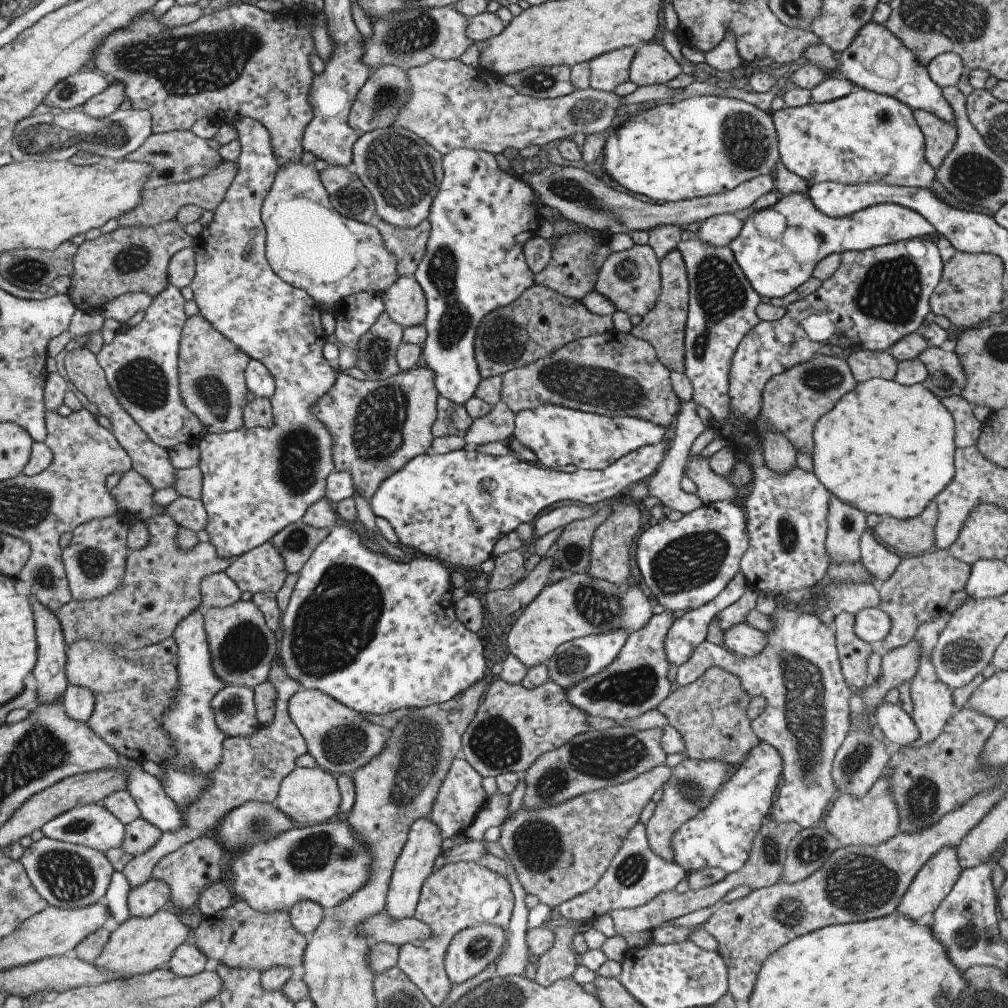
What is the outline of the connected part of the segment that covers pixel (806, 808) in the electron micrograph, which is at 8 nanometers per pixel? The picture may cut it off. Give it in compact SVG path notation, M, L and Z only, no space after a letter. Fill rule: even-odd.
M776 605L768 620L770 629L763 632L765 646L755 656L738 657L721 646L703 640L693 649L689 658L675 670L673 685L680 687L689 684L697 680L708 668L719 667L735 675L742 689L751 698L763 698L765 705L761 713L750 720L750 725L760 742L770 744L781 755L782 760L781 786L777 788L777 798L770 806L767 816L773 823L797 823L802 829L806 829L821 822L835 798L836 786L830 770L834 754L850 728L848 700L851 691L841 674L833 626L821 623L816 615L789 610L784 608L784 605Z

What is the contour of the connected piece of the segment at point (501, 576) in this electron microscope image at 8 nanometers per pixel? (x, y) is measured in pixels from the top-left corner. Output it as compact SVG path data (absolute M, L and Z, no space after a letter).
M518 550L493 557L494 568L487 578L491 578L495 588L512 587L527 574L523 568L525 560L524 552Z

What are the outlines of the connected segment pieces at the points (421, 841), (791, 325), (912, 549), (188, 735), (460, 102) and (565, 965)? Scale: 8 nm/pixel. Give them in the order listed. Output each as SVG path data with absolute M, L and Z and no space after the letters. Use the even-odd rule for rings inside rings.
M423 817L415 820L411 824L407 840L395 859L392 873L388 882L386 899L384 902L385 910L394 918L412 916L421 885L426 877L433 871L433 862L441 854L441 842L443 838L440 835L438 826L429 818Z
M909 239L895 241L862 251L840 254L840 265L817 290L805 298L789 303L785 314L774 321L759 321L737 345L728 376L728 397L732 418L723 425L714 425L714 439L700 450L700 458L710 457L722 446L729 446L728 436L738 422L752 424L760 412L761 391L773 376L795 363L813 355L827 355L845 359L857 349L885 351L896 340L922 326L930 310L928 298L937 286L942 273L942 262L935 243L931 240ZM819 314L819 326L833 326L829 338L816 343L807 338L801 326L817 326L811 316Z
M931 501L919 516L910 519L899 520L881 515L870 531L877 542L891 548L895 554L918 555L933 549L933 525L937 513L935 503Z
M203 608L187 613L172 632L171 637L177 647L178 693L170 708L163 713L160 722L174 742L176 754L159 764L167 776L165 780L158 781L181 814L185 814L186 808L200 795L205 784L204 776L221 763L221 747L225 740L224 733L216 725L215 712L210 707L216 692L225 684L213 674L210 667L202 613Z
M433 59L423 66L413 67L405 72L410 82L410 97L398 110L392 126L411 131L442 155L462 148L481 149L494 155L503 152L505 148L521 149L530 144L539 147L550 146L576 132L585 135L603 133L613 128L613 118L617 108L622 105L621 97L613 91L595 90L590 86L552 99L534 99L515 92L497 76L479 67L471 68L464 65L459 59Z
M558 925L553 928L552 933L551 946L539 958L533 960L533 982L542 987L548 987L556 980L571 977L579 963L579 957L572 947L573 938L578 934L577 930Z

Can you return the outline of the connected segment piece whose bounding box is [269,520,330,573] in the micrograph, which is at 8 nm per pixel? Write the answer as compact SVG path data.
M299 520L282 528L269 542L281 553L286 573L295 573L329 533L328 528L313 528Z

